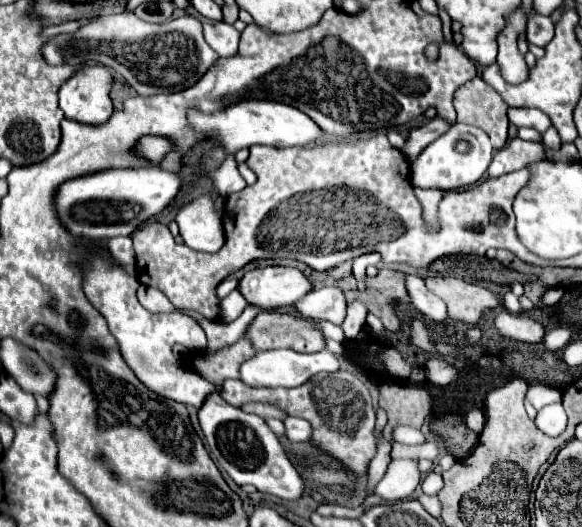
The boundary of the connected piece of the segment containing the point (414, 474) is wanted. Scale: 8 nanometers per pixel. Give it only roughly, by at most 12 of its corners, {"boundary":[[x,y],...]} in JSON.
{"boundary":[[393,459],[375,493],[387,503],[413,495],[417,459]]}

